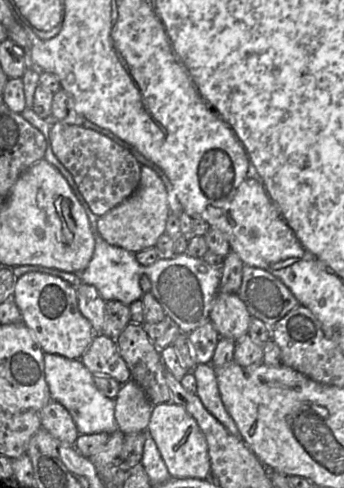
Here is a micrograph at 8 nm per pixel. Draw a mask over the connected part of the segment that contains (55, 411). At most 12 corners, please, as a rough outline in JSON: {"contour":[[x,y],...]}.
{"contour":[[51,400],[39,414],[43,429],[75,444],[79,432],[63,405]]}

